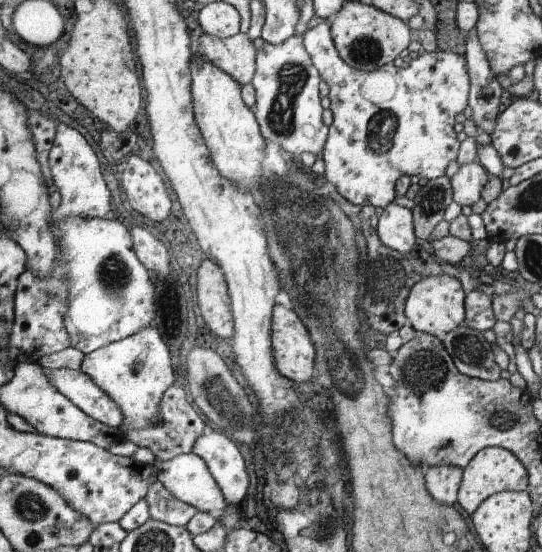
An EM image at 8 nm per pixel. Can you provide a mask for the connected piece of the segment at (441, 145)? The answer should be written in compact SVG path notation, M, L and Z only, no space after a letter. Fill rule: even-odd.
M330 21L307 29L303 34L304 47L311 57L320 77L329 85L330 109L333 123L328 128L323 160L325 178L339 190L339 194L357 208L381 206L385 208L396 198L396 183L405 175L416 174L433 180L445 176L445 168L453 162L459 150L455 138L455 116L467 108L469 76L465 56L453 51L435 49L410 60L407 68L384 64L375 71L353 68L340 55L332 39Z

